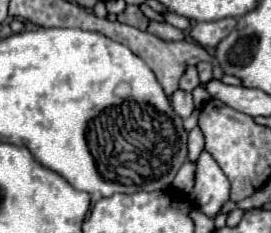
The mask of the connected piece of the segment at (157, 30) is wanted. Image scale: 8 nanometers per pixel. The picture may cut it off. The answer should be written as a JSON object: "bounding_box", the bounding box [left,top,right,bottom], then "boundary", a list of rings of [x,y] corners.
{"bounding_box":[149,21,185,41],"boundary":[[[151,21],[149,31],[153,35],[165,39],[165,41],[183,41],[185,39],[185,33],[181,29],[177,29],[177,27],[169,25],[169,23],[155,23],[155,21]]]}

